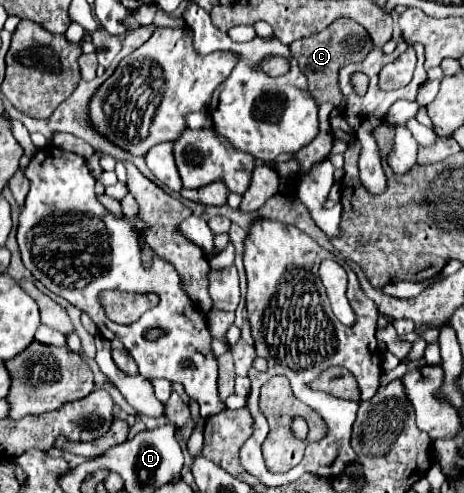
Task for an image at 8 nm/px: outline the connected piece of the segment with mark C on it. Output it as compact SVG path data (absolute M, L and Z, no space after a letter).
M347 17L335 19L321 33L311 35L311 37L303 37L303 39L297 39L297 41L293 41L289 45L293 57L299 61L299 69L309 79L309 93L313 95L313 99L317 101L317 105L331 103L335 109L343 101L341 91L337 89L337 73L339 73L339 69L343 65L347 65L347 63L363 61L365 55L371 51L371 47L373 47L373 41L371 41L369 33L365 33L365 29L357 21L347 19Z

